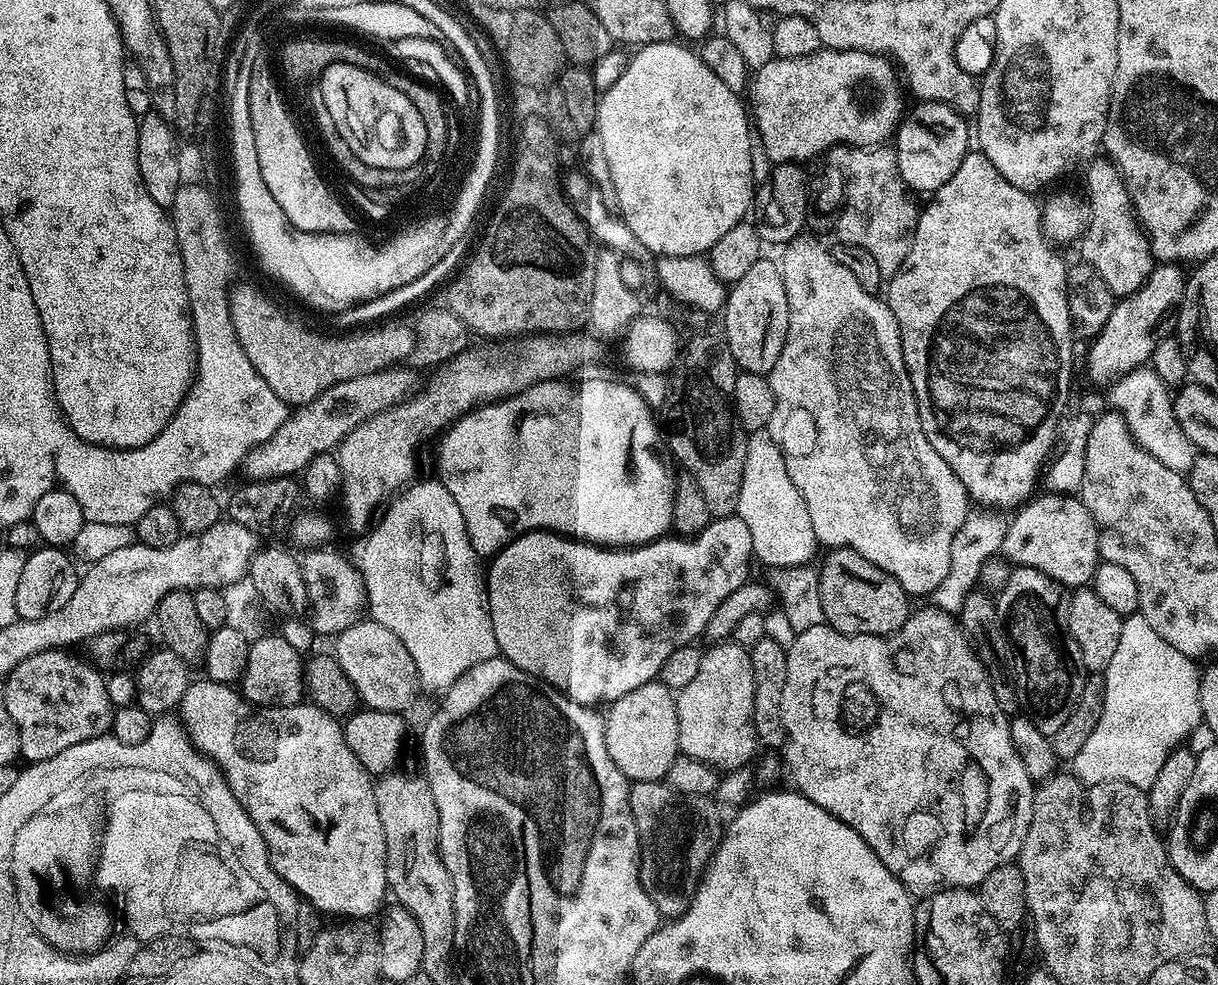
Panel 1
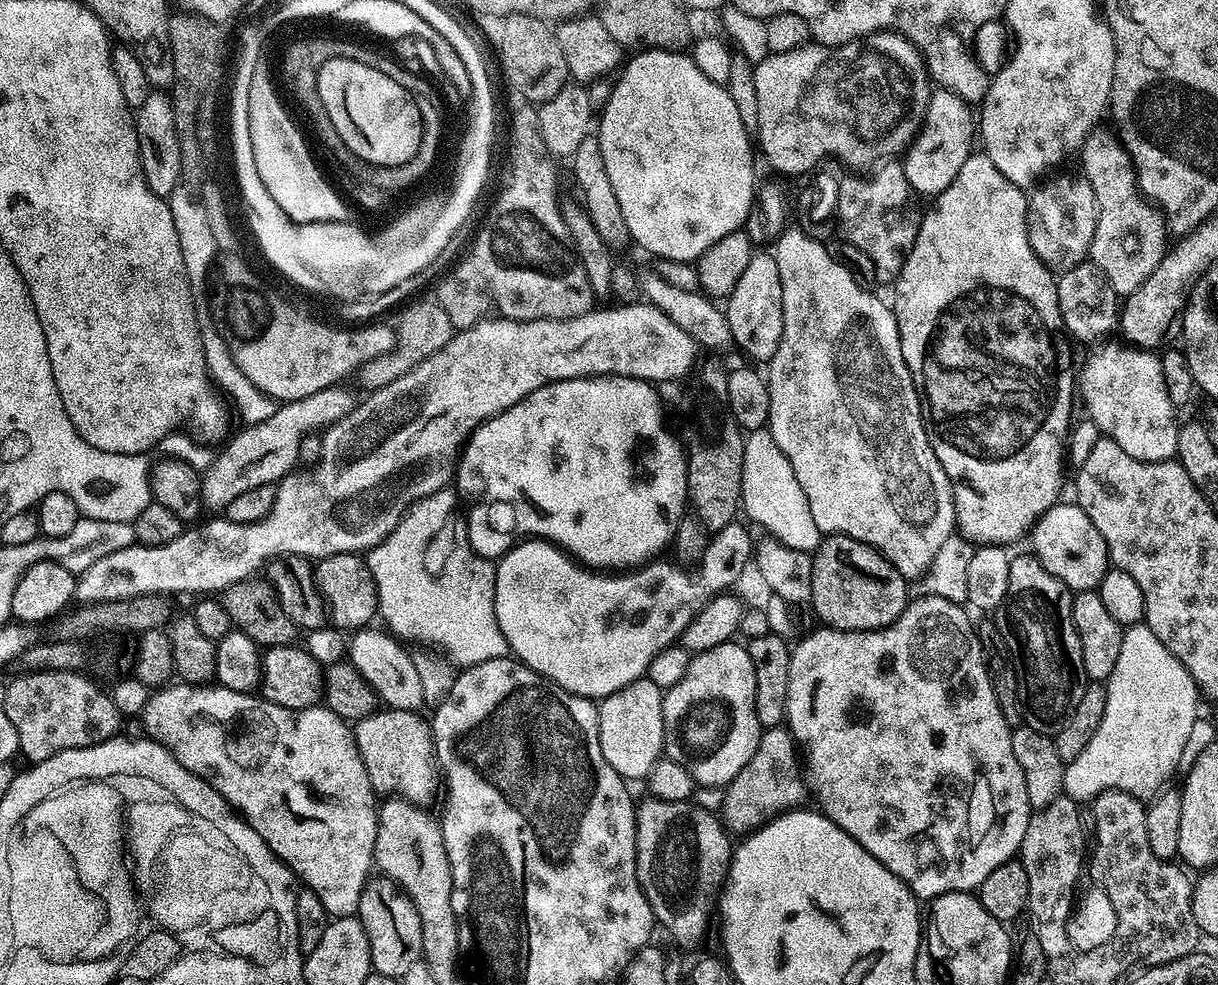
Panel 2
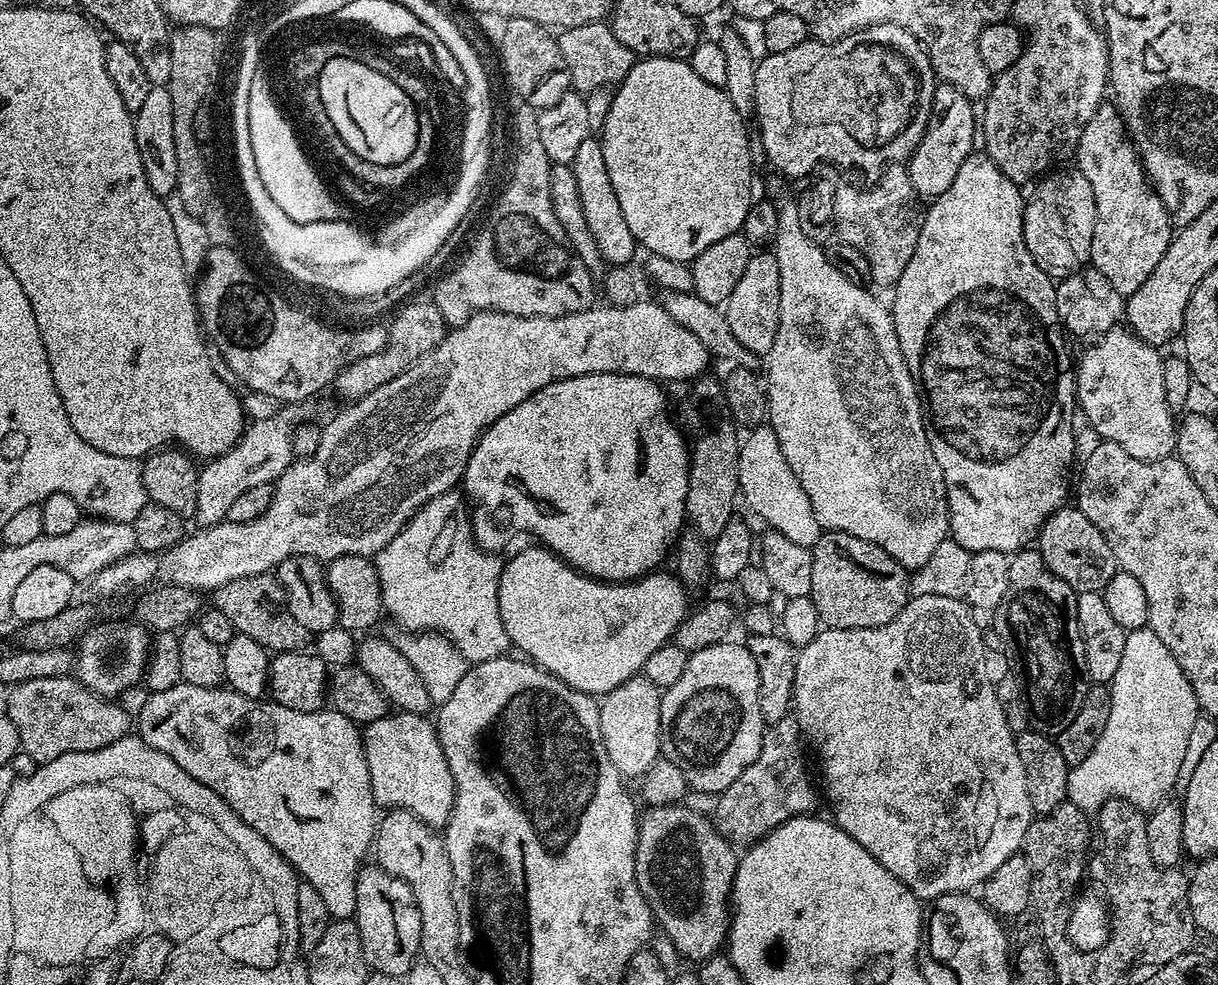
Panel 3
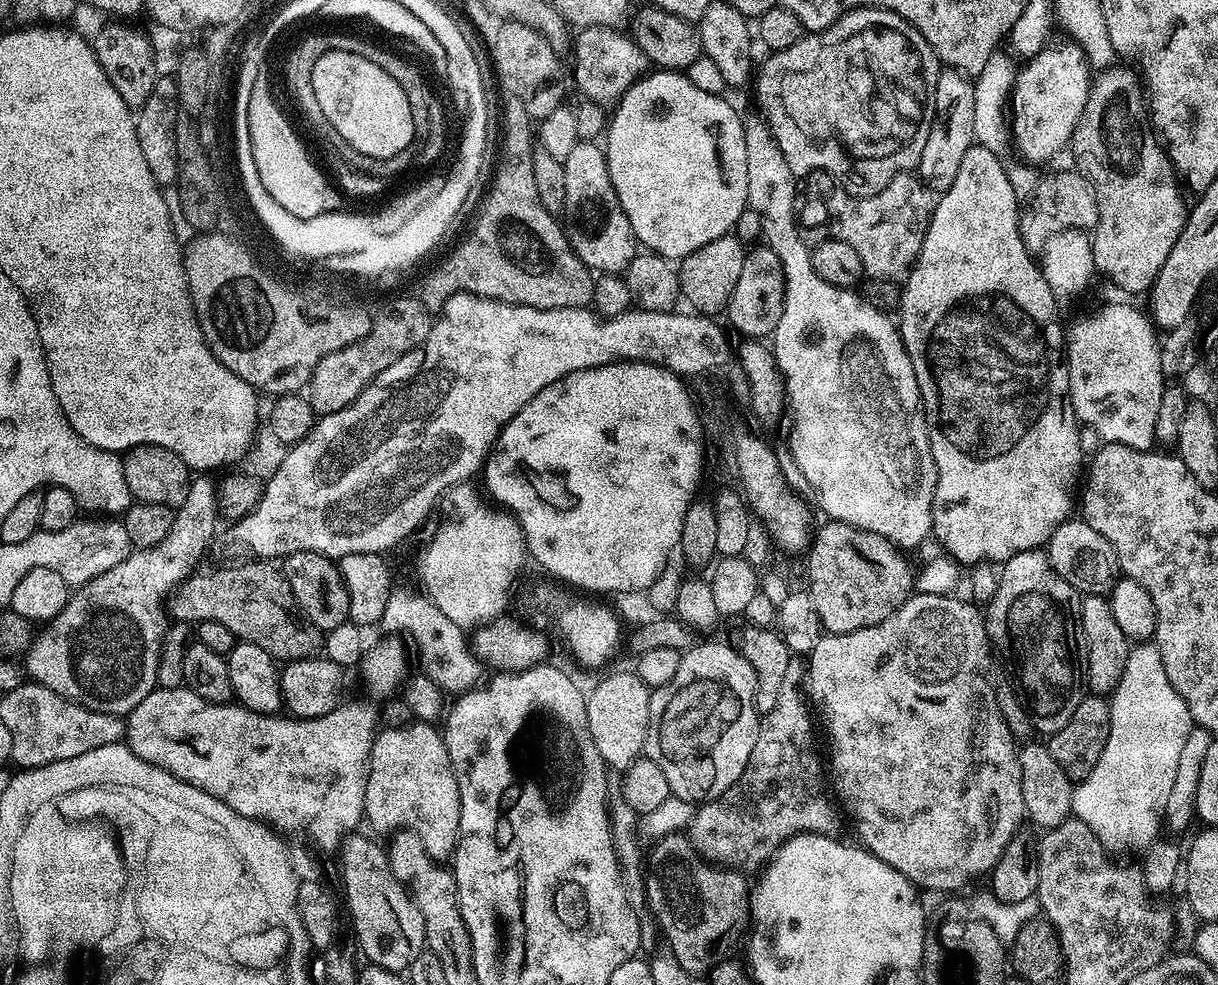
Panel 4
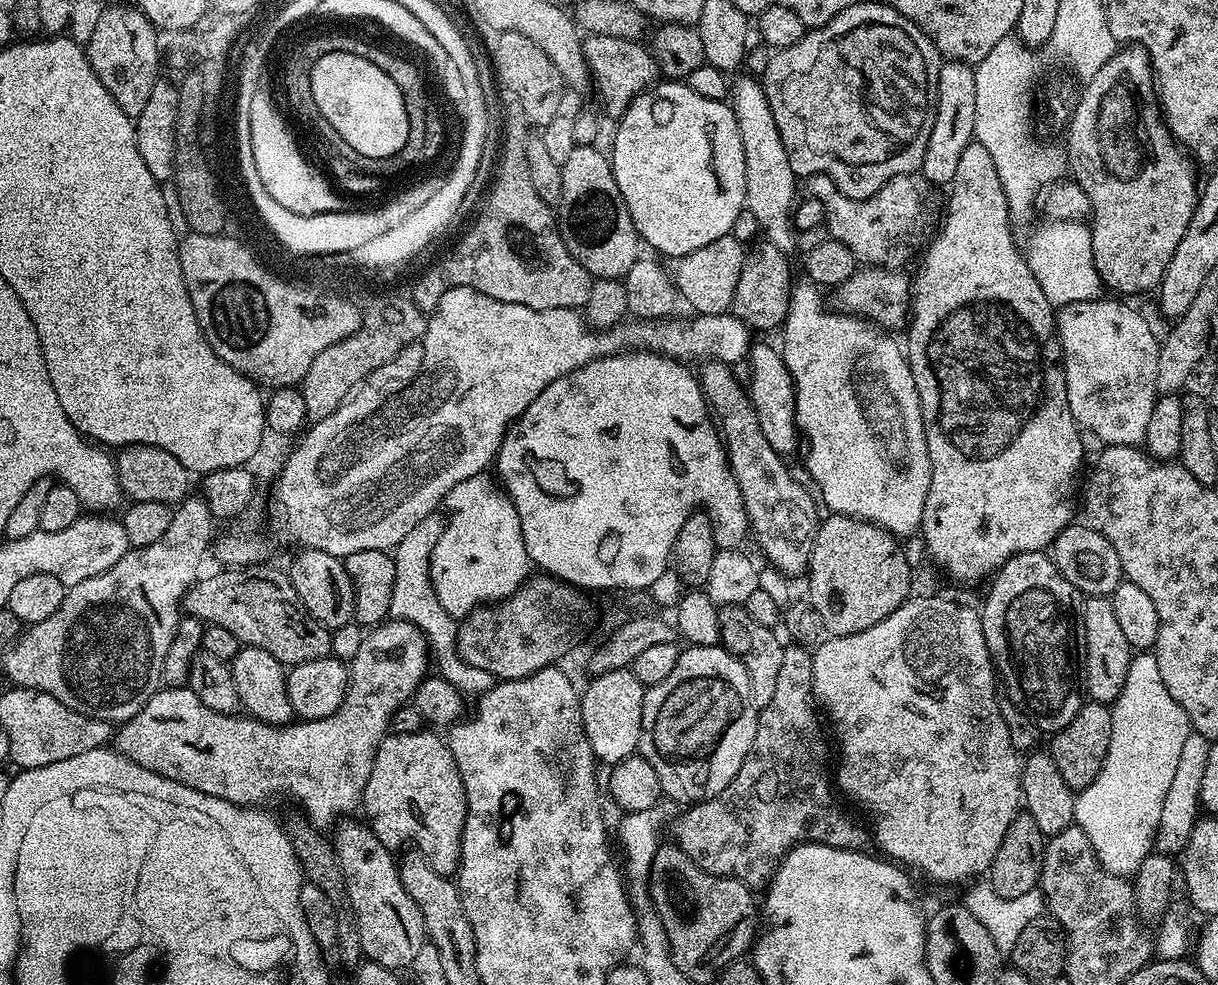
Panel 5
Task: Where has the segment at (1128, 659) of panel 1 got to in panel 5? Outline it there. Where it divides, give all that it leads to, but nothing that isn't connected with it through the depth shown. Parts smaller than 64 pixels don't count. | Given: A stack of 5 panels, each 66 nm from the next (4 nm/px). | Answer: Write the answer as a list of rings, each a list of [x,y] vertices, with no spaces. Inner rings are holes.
[[[1136,654],[1130,662],[1122,694],[1112,709],[1112,733],[1110,746],[1098,778],[1090,786],[1079,789],[1076,796],[1075,827],[1081,828],[1090,838],[1096,851],[1098,862],[1105,870],[1115,876],[1135,877],[1146,857],[1154,851],[1156,831],[1162,818],[1162,802],[1166,802],[1166,793],[1170,791],[1170,782],[1174,782],[1174,770],[1178,770],[1178,758],[1189,747],[1188,732],[1190,725],[1186,710],[1178,706],[1162,680],[1162,670],[1158,668],[1155,655]]]

